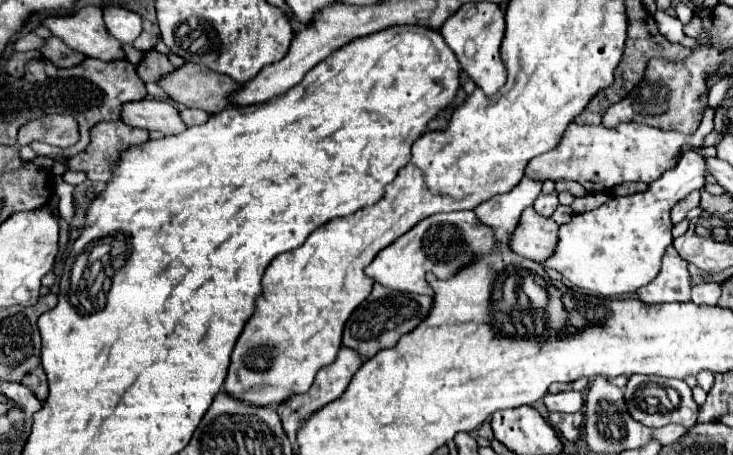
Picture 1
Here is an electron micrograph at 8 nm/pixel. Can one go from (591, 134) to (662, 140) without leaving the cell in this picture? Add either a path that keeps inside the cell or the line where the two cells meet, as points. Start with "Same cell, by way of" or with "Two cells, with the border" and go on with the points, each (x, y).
Same cell, by way of (601, 143), (621, 156)

